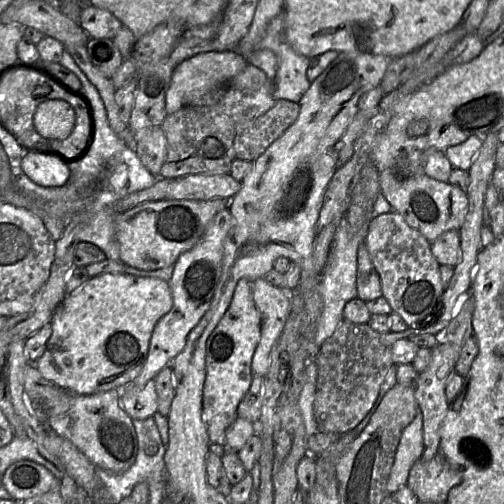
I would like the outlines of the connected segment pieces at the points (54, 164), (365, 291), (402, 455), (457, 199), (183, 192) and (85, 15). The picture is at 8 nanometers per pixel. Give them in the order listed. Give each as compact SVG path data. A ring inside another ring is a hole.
M24 153L21 168L35 184L43 187L59 187L71 177L71 167L56 157L36 153Z
M365 242L358 248L356 284L357 298L365 302L382 296L380 276L372 262Z
M418 408L413 421L404 429L387 482L389 495L406 485L409 472L424 450L422 414Z
M386 169L379 174L379 184L381 195L393 210L429 242L433 242L446 231L459 230L465 221L468 211L467 194L447 182L434 180L425 174L399 177L392 169Z
M196 174L173 178L164 199L213 200L232 199L241 190L242 182L229 174Z
M85 4L78 21L89 38L112 38L122 28L121 21L110 11Z

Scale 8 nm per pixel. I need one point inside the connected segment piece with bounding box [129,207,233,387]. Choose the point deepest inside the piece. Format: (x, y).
(196, 273)

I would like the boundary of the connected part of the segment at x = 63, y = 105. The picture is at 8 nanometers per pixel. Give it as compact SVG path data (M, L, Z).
M63 100L41 103L34 113L36 131L48 140L63 140L74 134L76 115L74 109Z

